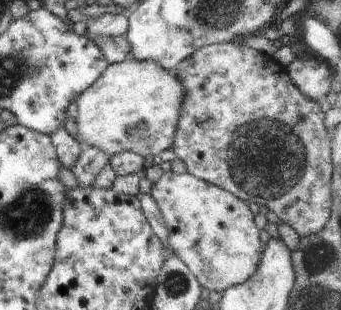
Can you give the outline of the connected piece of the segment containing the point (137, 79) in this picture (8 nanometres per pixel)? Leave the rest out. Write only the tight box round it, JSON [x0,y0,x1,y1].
[75,57,183,162]

